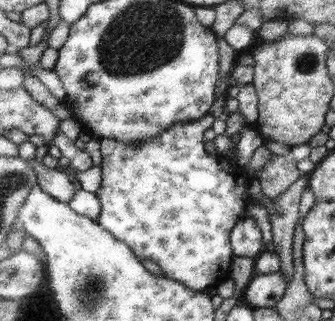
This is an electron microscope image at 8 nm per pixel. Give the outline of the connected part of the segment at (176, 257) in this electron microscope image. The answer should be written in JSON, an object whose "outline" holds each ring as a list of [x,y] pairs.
{"outline":[[[209,115],[197,120],[175,123],[146,141],[124,143],[109,137],[95,138],[99,142],[101,154],[101,186],[95,192],[101,208],[95,222],[113,239],[125,244],[137,260],[155,262],[163,276],[179,281],[194,291],[218,285],[227,279],[231,266],[229,234],[233,226],[241,220],[247,198],[247,174],[239,168],[237,194],[237,168],[229,164],[227,158],[219,160],[203,152],[201,134],[211,126],[213,120]]]}

